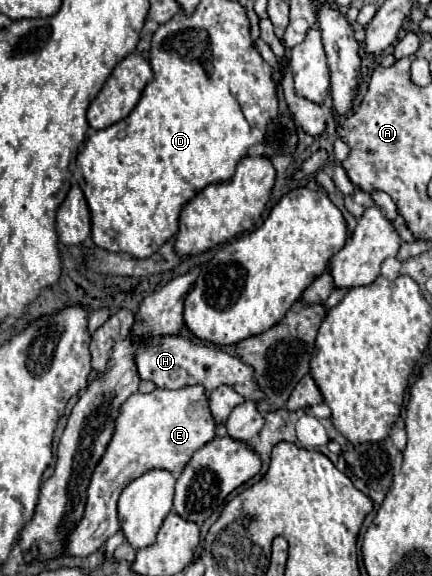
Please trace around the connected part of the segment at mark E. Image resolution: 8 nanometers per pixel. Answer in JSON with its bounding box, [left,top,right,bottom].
[65,385,215,557]

